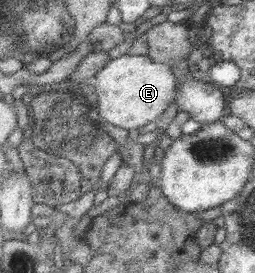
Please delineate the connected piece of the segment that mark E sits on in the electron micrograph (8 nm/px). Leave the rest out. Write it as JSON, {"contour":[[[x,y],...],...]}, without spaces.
{"contour":[[[126,53],[112,58],[94,78],[99,93],[99,113],[104,121],[122,129],[140,129],[158,122],[175,100],[178,83],[173,66],[153,60],[149,55]]]}

